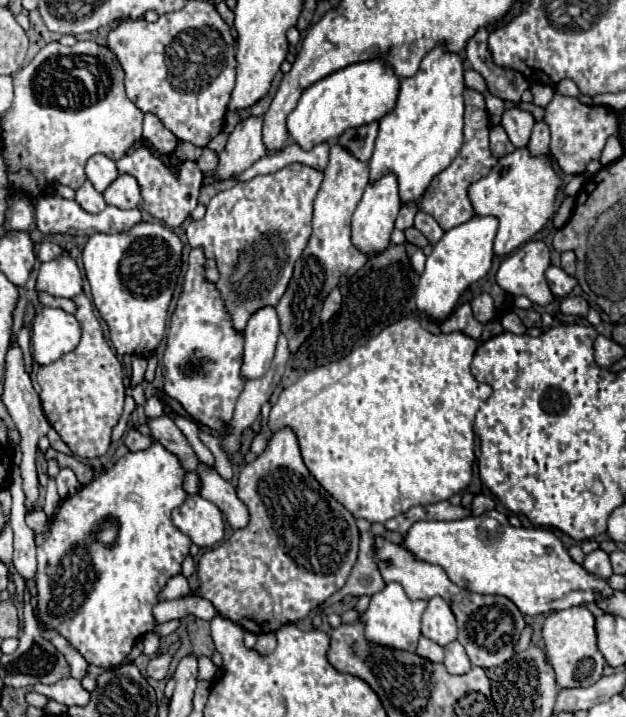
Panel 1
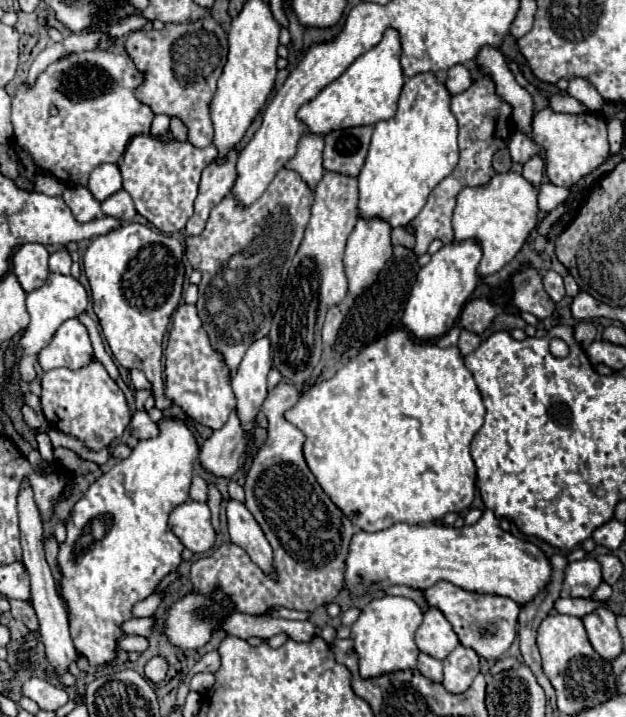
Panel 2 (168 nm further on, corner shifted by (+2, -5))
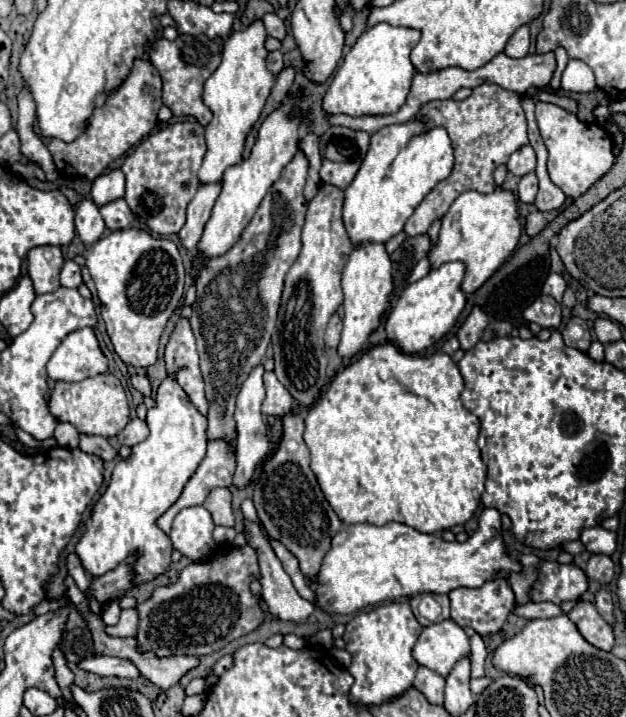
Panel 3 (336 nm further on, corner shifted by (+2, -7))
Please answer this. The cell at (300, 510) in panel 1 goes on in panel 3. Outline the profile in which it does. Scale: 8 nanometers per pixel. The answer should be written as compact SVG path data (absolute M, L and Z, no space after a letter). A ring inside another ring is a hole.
M265 372L263 384L267 390L267 396L263 400L263 414L283 418L285 434L279 442L277 452L265 462L261 478L253 484L253 502L269 536L283 542L299 558L303 574L307 578L313 578L319 572L325 552L329 550L331 538L335 536L335 532L343 528L343 522L337 518L333 508L323 498L315 474L309 468L309 450L303 442L305 424L301 416L291 414L293 398L277 380L275 372Z

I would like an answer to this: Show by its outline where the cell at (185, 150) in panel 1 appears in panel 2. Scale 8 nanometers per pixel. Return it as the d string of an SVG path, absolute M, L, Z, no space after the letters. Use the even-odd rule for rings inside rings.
M171 118L170 131L174 139L180 142L187 140L187 127L178 118Z

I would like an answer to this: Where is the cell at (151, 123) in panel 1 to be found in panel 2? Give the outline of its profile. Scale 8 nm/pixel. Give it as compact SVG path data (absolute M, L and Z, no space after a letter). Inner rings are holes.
M165 114L155 116L151 124L151 136L165 136L167 132L169 132L169 116Z

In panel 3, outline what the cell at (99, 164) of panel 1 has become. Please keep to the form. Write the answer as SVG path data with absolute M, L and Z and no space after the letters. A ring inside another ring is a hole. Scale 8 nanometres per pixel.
M111 170L109 174L99 176L91 188L91 198L97 206L105 206L113 200L119 200L123 198L123 194L125 194L125 176L121 170Z

